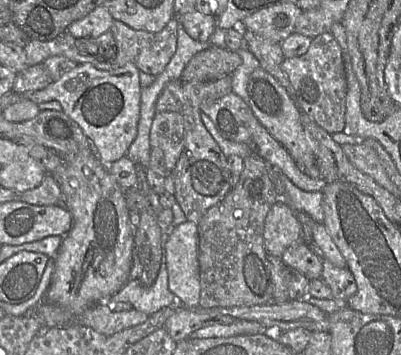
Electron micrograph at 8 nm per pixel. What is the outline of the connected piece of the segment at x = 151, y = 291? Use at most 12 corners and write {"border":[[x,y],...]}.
{"border":[[163,230],[162,260],[153,285],[129,280],[105,301],[109,307],[130,303],[149,316],[176,303],[168,287],[164,253],[169,230]]}

